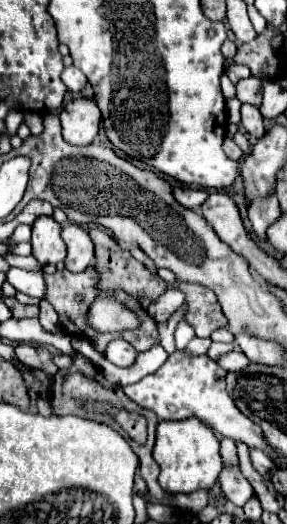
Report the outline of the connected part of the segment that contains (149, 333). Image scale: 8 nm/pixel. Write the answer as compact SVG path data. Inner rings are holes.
M128 295L126 297L126 303L136 311L136 315L142 319L142 327L134 329L134 331L122 331L118 333L122 339L126 339L128 343L132 343L138 351L148 351L150 347L154 345L160 345L160 333L158 333L158 323L146 313L146 309L142 309L142 305L138 303L138 299L132 299Z

